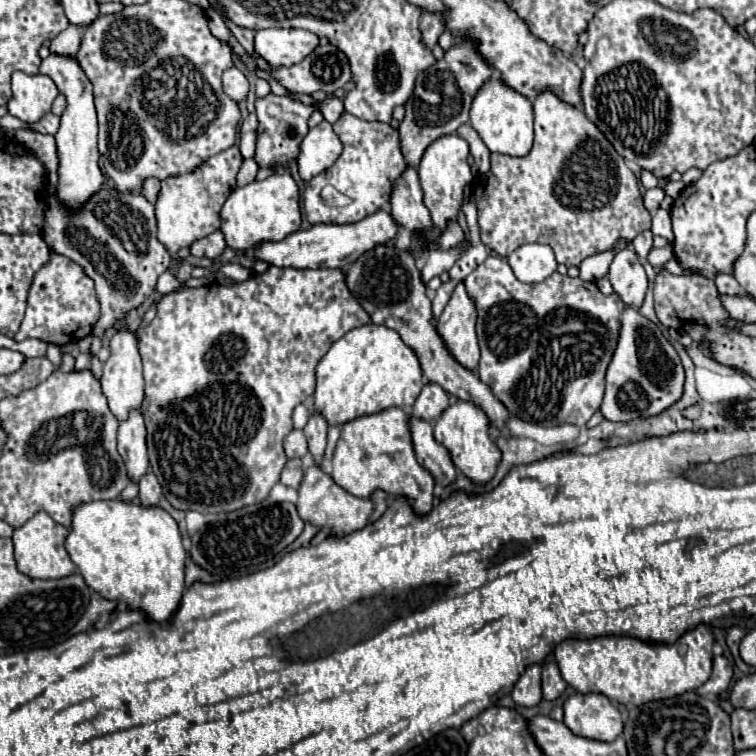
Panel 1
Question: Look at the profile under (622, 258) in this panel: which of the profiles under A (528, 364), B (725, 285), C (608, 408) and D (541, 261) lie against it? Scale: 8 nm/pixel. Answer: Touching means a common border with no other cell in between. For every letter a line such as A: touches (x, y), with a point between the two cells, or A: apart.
A: touches (618, 297)
B: apart
C: touches (630, 305)
D: apart

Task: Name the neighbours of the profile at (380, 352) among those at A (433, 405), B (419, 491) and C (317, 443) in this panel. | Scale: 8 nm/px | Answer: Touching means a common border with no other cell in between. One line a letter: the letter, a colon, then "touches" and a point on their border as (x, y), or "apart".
A: touches (417, 395)
B: touches (376, 412)
C: touches (321, 414)

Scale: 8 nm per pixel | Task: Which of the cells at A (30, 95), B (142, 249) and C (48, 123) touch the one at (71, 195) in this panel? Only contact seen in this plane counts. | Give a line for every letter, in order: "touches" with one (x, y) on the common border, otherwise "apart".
A: touches (51, 80)
B: touches (58, 180)
C: touches (58, 126)

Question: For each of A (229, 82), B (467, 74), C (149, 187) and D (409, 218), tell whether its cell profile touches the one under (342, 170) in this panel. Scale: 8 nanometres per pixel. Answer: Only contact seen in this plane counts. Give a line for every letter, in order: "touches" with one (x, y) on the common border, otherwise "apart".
A: apart
B: touches (400, 148)
C: apart
D: touches (393, 186)

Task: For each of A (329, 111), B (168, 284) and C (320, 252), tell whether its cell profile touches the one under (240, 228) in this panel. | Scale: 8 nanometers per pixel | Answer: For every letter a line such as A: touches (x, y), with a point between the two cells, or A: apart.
A: apart
B: apart
C: touches (276, 241)

